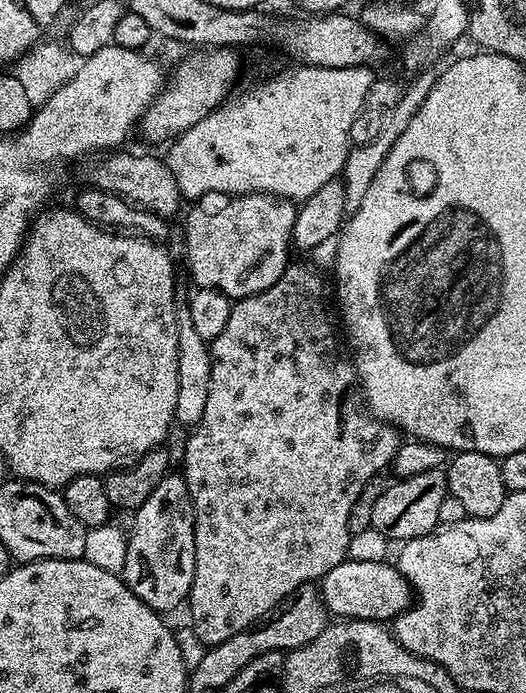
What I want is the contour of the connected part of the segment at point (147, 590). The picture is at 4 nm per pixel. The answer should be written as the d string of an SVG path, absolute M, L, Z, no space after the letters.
M183 475L164 476L131 520L122 579L146 606L169 614L187 601L194 582L194 506Z

